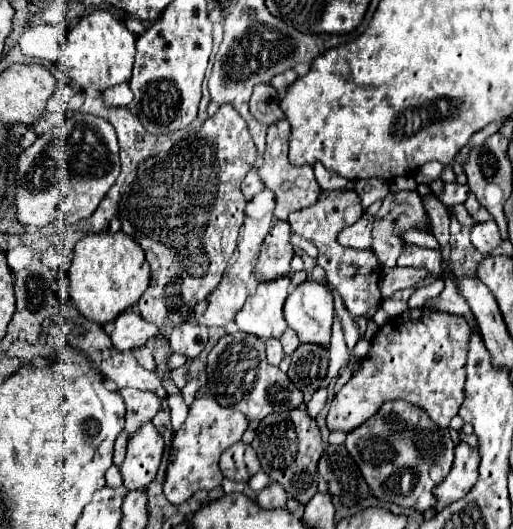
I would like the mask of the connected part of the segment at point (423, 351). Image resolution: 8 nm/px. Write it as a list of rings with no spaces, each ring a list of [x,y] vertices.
[[[427,307],[407,311],[407,319],[405,315],[389,319],[373,337],[371,351],[361,361],[359,371],[355,371],[329,401],[329,429],[349,433],[375,415],[387,399],[409,401],[425,409],[437,425],[449,427],[449,421],[457,415],[457,409],[463,403],[469,333],[471,327],[461,315],[433,311]]]

